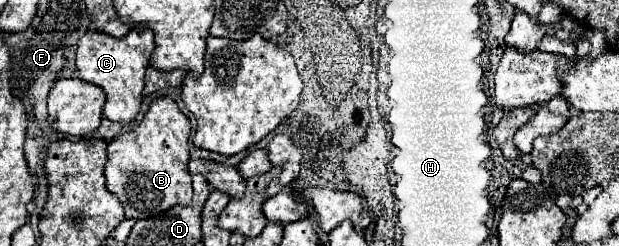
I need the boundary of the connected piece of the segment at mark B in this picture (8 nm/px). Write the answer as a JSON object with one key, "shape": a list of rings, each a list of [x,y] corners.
{"shape":[[[174,99],[152,101],[142,123],[108,143],[106,151],[106,189],[118,195],[126,209],[126,219],[148,219],[174,205],[190,205],[192,175],[188,173],[190,119],[178,109]]]}

